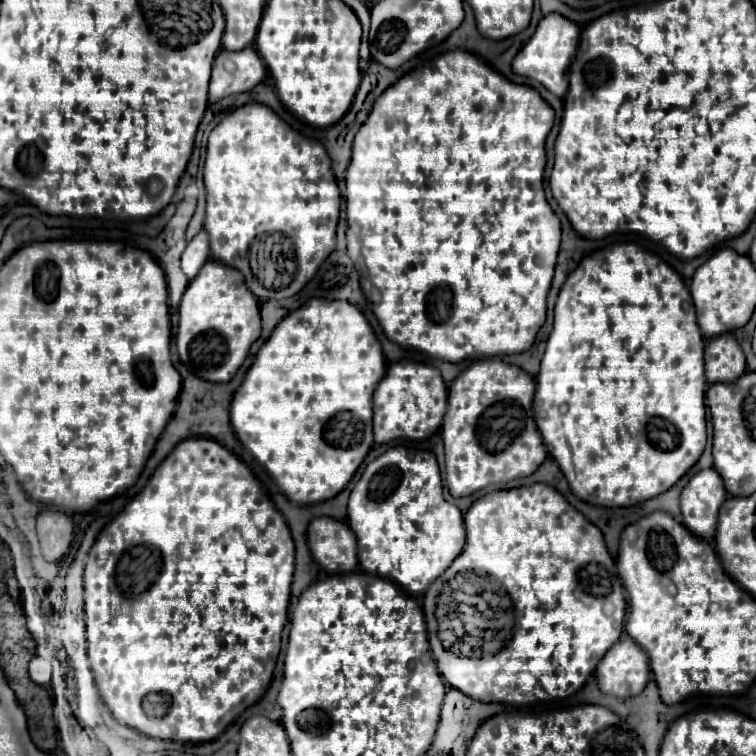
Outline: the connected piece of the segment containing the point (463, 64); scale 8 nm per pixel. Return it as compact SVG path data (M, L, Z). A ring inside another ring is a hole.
M453 50L443 54L435 66L423 66L417 68L409 74L405 74L401 80L397 80L393 86L389 86L389 90L385 90L385 94L381 94L381 98L377 98L377 102L373 104L373 110L369 114L369 118L365 120L365 124L361 126L361 130L355 136L353 142L353 158L347 170L347 188L345 188L345 200L347 200L347 254L353 260L353 264L357 266L357 272L361 276L361 288L365 292L365 296L369 298L369 302L373 304L373 312L377 316L377 320L381 322L385 334L389 336L389 340L401 344L401 346L411 346L417 350L423 350L427 354L431 354L433 358L439 360L447 360L447 362L461 362L465 358L481 358L481 356L499 356L499 354L517 354L517 352L525 352L531 348L539 328L545 322L545 310L547 310L547 292L553 280L553 270L557 264L557 254L559 254L559 244L561 244L561 222L555 216L555 212L551 210L551 206L545 200L545 190L543 190L543 170L545 170L545 138L553 128L553 120L555 120L555 112L553 108L539 96L537 90L529 88L529 86L515 86L511 84L507 78L495 70L489 70L485 64L481 64L473 54L465 52L465 50ZM375 298L381 298L381 302L375 306Z

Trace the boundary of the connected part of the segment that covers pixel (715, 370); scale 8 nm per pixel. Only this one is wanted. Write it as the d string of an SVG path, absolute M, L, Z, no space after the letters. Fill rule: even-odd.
M721 334L707 340L705 346L705 376L707 382L735 382L745 374L745 354L733 334Z

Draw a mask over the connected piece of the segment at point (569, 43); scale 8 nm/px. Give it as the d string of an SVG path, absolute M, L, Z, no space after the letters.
M547 14L539 22L531 40L515 56L513 72L519 74L519 76L527 76L527 78L533 78L533 80L541 82L551 94L563 98L567 94L567 88L569 88L567 68L569 68L571 56L575 56L577 40L579 40L579 26L575 22L567 20L561 14Z

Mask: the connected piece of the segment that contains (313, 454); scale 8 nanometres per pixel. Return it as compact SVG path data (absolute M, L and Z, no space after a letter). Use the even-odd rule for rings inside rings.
M312 298L285 316L257 352L253 366L233 396L230 421L241 444L271 472L291 502L325 502L349 484L373 444L373 390L383 376L381 342L359 308L341 300L313 304Z

